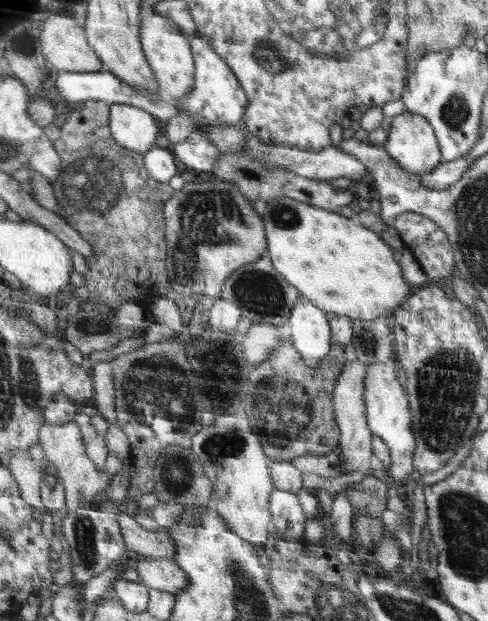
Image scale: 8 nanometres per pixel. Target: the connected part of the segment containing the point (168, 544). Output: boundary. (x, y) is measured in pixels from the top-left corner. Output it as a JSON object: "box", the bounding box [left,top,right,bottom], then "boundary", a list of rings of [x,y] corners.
{"box":[118,505,176,560],"boundary":[[[118,505],[118,519],[121,535],[128,550],[140,553],[145,557],[166,557],[170,560],[175,557],[176,544],[160,527],[156,531],[148,531],[142,528],[127,513],[126,505]]]}

